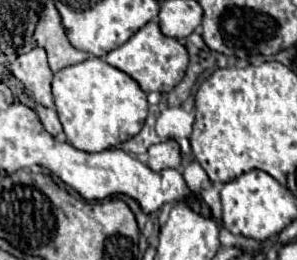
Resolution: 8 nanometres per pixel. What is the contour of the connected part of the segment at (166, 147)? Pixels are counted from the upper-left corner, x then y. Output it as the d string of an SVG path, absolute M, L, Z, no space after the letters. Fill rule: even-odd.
M166 140L156 146L148 148L148 166L156 172L164 168L178 168L180 166L180 146L176 140Z

